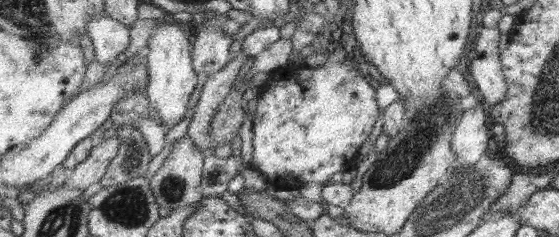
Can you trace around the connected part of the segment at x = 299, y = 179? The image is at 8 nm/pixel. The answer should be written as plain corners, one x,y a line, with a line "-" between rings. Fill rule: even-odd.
346,58
345,61
334,61
332,59
326,60
322,66
311,68
309,66
302,66
292,68
290,66
282,67
277,71
269,74
268,80
261,86
261,92
257,100
257,106
254,108
254,156
252,156
251,168
260,172
268,182
276,185
286,185
288,189
300,189
305,183
316,182
322,187
331,183
330,177
334,173
343,173
346,169
354,166
355,159
359,154
360,148
368,141
368,138
373,134
375,125
382,119
383,110
378,107
377,83
375,83
365,72
364,68
351,61
351,58

